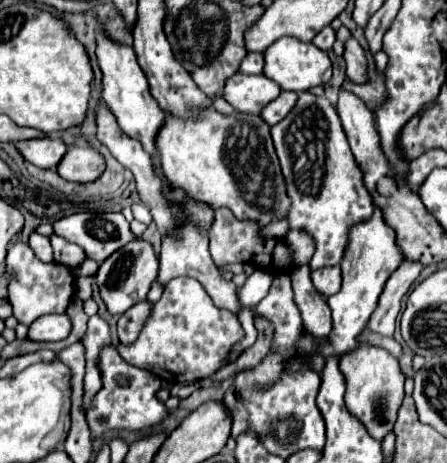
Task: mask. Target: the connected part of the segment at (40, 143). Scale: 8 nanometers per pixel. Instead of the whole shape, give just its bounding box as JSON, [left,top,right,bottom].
[16,136,68,168]

